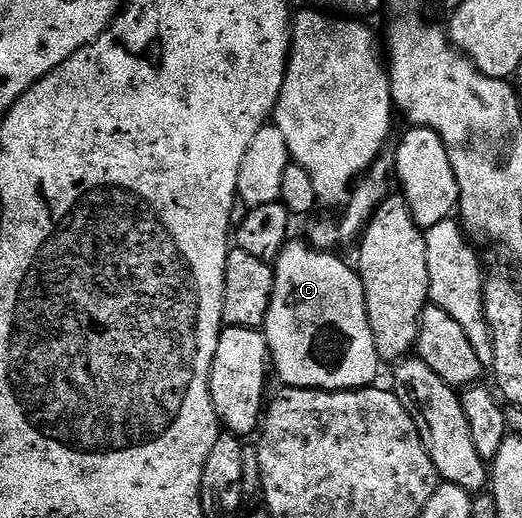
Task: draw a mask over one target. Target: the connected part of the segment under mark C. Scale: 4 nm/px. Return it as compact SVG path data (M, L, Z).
M295 239L288 240L283 250L279 252L279 258L273 263L275 271L273 295L271 296L269 311L265 315L265 323L261 332L267 339L267 351L270 360L273 362L274 376L276 373L283 380L282 384L292 389L325 389L328 393L340 393L346 389L366 389L374 386L376 384L375 376L379 373L379 365L381 366L381 351L376 347L375 340L373 339L373 331L369 327L363 280L360 279L358 272L352 266L350 269L341 258L335 257L339 255L332 255L327 251L318 251L308 244L306 240L303 241L295 241Z

